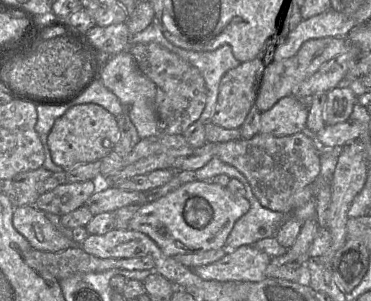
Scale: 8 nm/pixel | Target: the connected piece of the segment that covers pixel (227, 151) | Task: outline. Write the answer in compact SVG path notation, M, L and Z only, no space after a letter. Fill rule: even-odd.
M307 131L285 137L257 134L251 139L215 143L216 155L225 164L237 169L249 183L260 204L284 215L292 213L292 196L312 185L320 175L321 152L315 136Z

